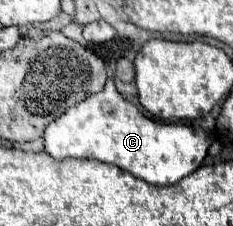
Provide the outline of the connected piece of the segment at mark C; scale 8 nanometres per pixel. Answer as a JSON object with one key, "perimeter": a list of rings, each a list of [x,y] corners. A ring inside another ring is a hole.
{"perimeter":[[[108,80],[102,92],[82,100],[82,104],[50,122],[44,132],[44,142],[46,152],[56,160],[96,158],[100,162],[116,164],[150,184],[170,186],[200,168],[214,136],[214,130],[204,130],[200,126],[154,122],[128,102],[114,88],[114,82]]]}

